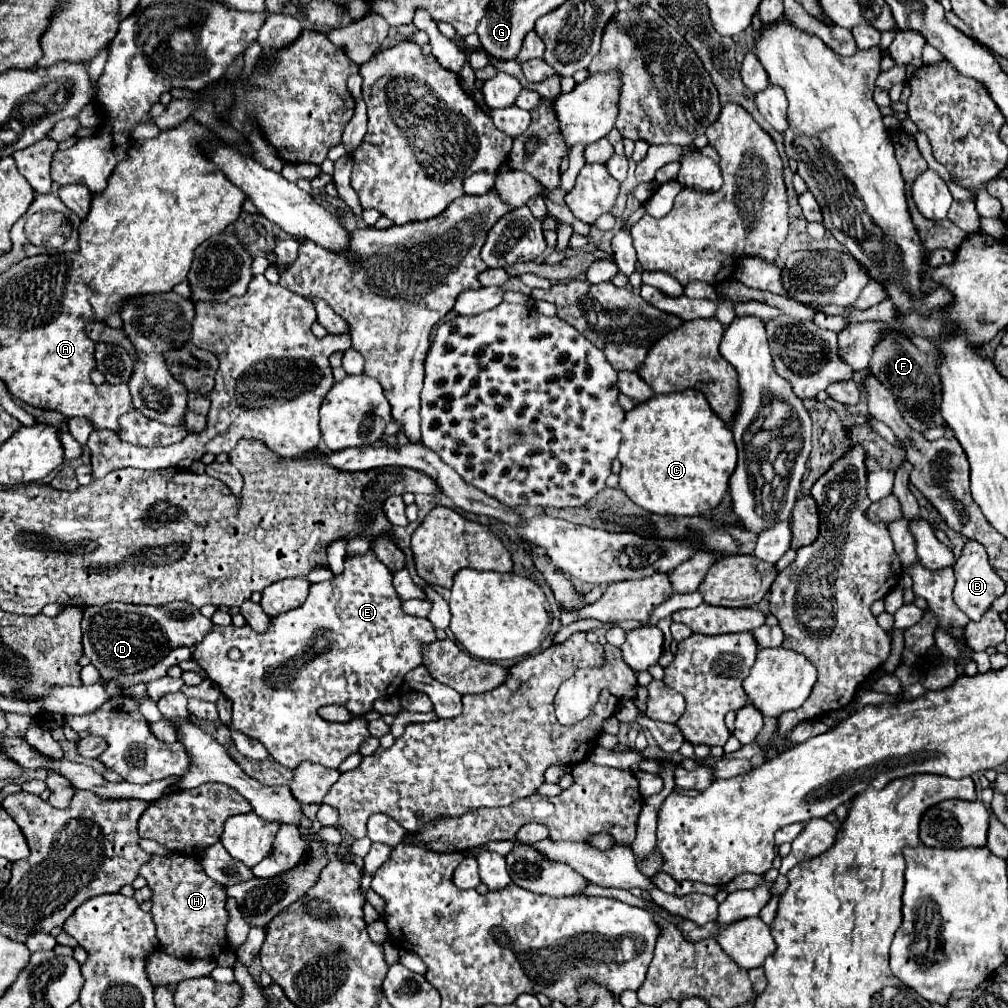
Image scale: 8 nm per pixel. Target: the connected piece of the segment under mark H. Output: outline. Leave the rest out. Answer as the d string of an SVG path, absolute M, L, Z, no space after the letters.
M153 855L153 859L141 867L139 875L143 875L147 879L147 885L153 889L151 915L157 925L161 949L179 959L219 957L227 943L227 895L223 887L219 883L213 883L213 879L205 875L203 867L189 855Z

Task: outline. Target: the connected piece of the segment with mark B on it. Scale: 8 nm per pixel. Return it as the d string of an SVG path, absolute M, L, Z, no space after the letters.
M967 541L961 557L953 565L953 571L955 571L955 581L957 581L955 591L953 591L953 601L971 621L979 621L983 617L983 613L991 609L993 601L1005 593L1005 583L989 565L987 553L981 543Z

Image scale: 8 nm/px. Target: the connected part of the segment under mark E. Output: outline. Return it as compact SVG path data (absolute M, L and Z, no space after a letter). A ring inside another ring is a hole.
M369 551L347 559L341 575L311 585L307 601L275 617L267 633L255 633L249 625L215 625L213 631L195 645L193 659L207 671L207 677L219 685L221 693L231 699L233 727L261 741L277 763L295 769L299 763L311 761L337 769L341 761L357 753L359 745L369 737L363 713L371 711L375 699L391 697L401 689L403 675L421 665L421 647L435 639L435 627L429 619L415 619L401 611L401 601L393 589L393 573L383 563L375 563L373 551ZM233 647L241 651L239 661L227 657ZM329 703L347 707L355 719L349 723L329 723L321 719L317 709Z

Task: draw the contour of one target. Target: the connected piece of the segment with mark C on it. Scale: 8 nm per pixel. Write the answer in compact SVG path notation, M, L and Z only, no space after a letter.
M687 389L685 393L653 395L641 405L637 403L631 411L627 411L621 433L623 439L619 445L619 461L623 467L619 473L619 485L633 503L659 515L705 515L721 503L729 477L735 471L737 449L731 429L711 411L709 401L701 391Z

